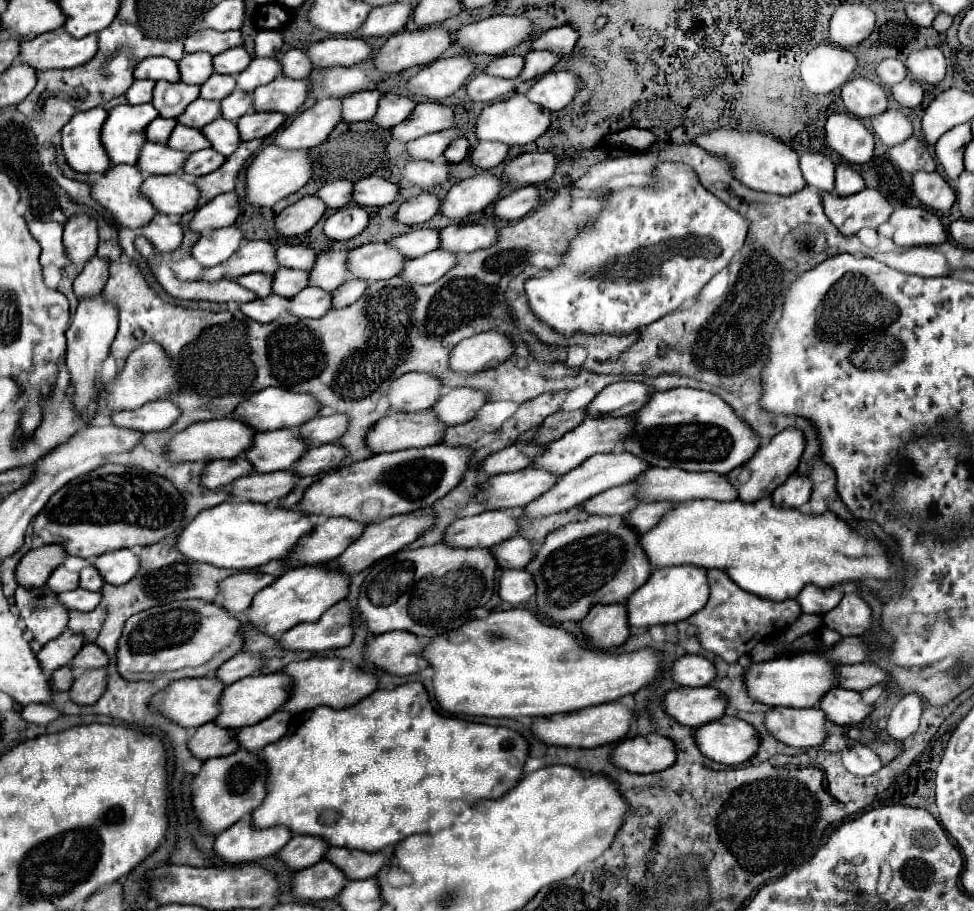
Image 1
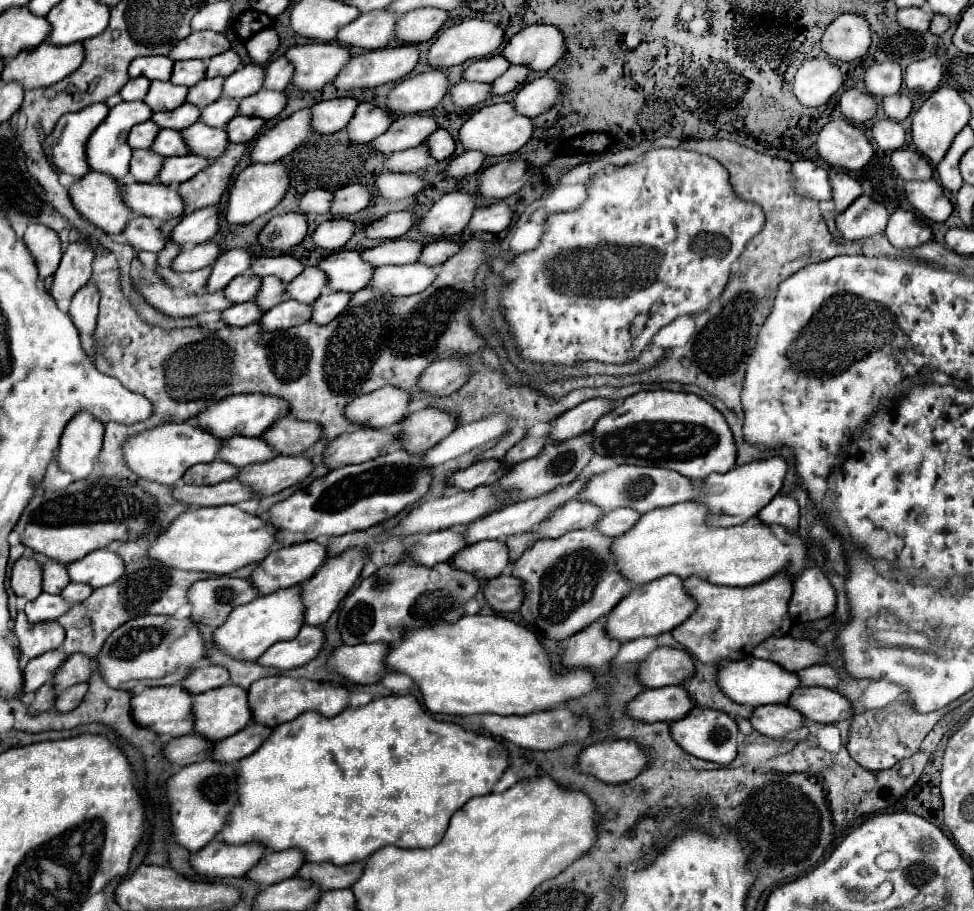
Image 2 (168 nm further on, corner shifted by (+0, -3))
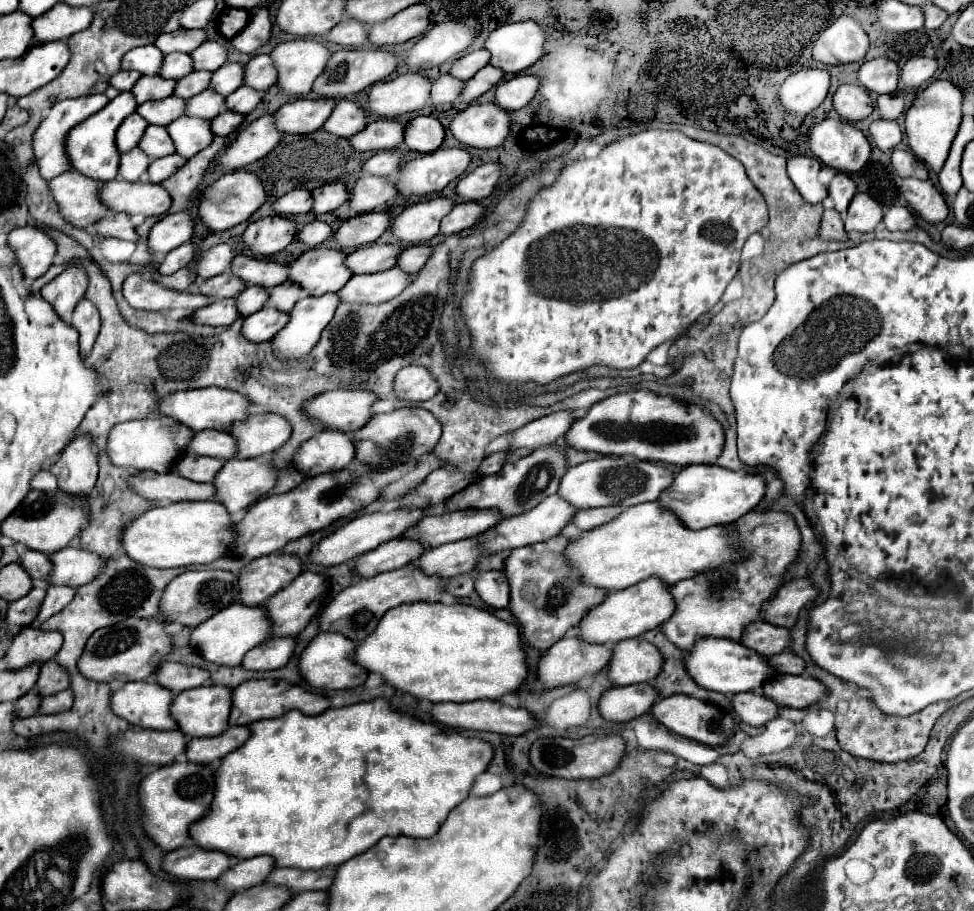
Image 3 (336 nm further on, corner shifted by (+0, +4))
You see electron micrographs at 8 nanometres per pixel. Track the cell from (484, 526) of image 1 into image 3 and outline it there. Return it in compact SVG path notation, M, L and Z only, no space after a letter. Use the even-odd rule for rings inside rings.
M395 538L395 540L385 542L383 546L371 550L371 552L359 556L355 560L353 572L357 578L373 578L375 574L407 566L409 562L417 560L423 552L425 552L423 546L413 540Z

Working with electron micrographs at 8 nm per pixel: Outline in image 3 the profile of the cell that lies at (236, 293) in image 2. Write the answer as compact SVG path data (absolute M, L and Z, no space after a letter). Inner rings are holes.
M223 272L219 276L205 280L199 286L199 292L213 298L233 298L241 288L243 288L243 282L239 282L239 278L231 278L231 274Z

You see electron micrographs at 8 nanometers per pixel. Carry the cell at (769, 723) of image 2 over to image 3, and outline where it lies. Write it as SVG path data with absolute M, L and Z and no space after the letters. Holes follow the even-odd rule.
M739 692L731 696L731 704L739 720L743 720L749 726L763 726L769 720L777 718L779 706L771 702L769 698L763 698L763 694L757 692Z

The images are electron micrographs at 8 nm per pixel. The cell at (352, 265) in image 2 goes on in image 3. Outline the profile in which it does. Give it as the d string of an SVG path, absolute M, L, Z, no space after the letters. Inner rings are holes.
M313 248L289 264L289 282L299 284L309 296L323 296L341 290L351 272L343 266L343 252Z

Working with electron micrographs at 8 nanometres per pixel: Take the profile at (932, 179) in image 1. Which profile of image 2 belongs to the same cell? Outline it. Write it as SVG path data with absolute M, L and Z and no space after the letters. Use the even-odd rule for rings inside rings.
M935 179L907 181L905 195L909 203L931 221L945 221L953 211L953 203L947 199L945 189Z

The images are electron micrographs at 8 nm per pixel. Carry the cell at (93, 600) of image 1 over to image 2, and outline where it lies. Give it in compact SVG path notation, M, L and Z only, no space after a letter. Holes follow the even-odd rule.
M41 593L35 601L29 601L25 605L27 619L33 623L39 621L53 621L65 615L73 605L67 603L61 595L51 595L51 593Z

